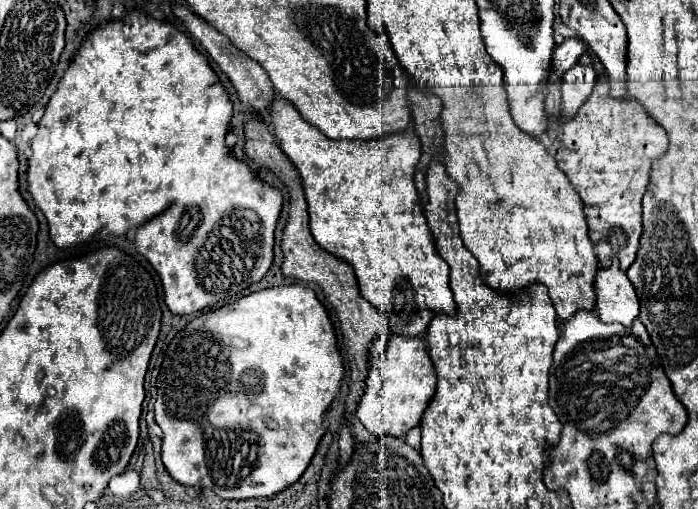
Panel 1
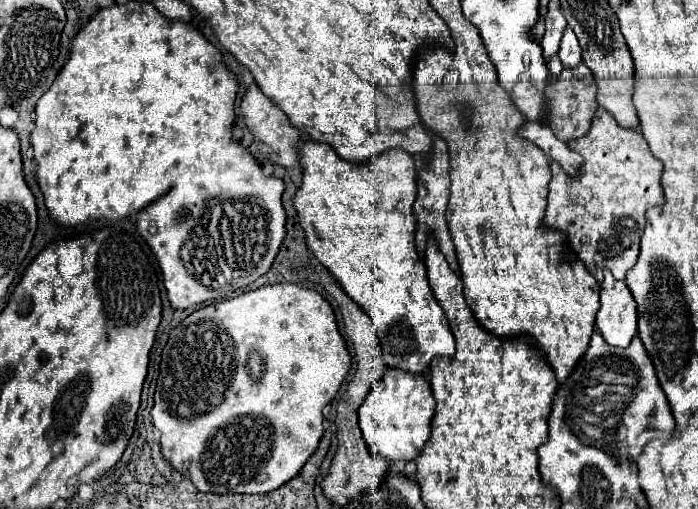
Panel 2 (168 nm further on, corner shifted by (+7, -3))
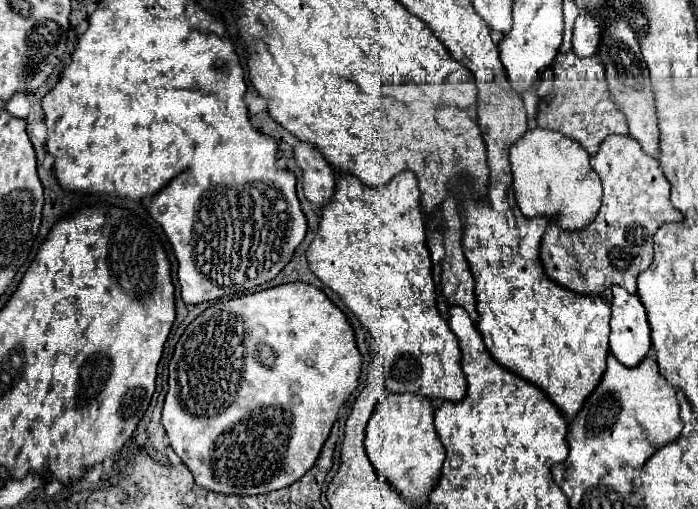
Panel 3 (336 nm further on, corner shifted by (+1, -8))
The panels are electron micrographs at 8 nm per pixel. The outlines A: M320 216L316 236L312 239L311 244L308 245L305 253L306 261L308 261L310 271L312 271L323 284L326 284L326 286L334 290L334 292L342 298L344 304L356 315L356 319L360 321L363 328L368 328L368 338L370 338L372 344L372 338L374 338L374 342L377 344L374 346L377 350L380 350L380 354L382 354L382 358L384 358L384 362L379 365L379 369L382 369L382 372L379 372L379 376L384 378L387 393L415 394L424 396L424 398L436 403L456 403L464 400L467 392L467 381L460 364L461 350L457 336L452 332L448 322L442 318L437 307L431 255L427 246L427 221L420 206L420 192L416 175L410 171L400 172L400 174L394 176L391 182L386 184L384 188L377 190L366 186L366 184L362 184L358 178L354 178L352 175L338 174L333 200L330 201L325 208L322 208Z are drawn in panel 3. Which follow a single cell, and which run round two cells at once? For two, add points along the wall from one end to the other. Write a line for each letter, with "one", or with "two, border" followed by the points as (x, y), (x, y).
A: one

